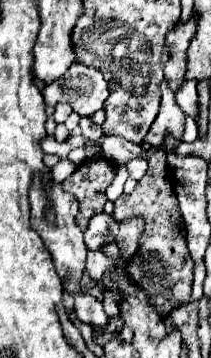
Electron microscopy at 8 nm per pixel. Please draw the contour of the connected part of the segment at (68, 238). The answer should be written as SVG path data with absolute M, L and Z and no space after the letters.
M40 177L34 179L32 187L30 187L30 203L32 203L32 227L34 231L42 237L46 249L50 251L52 259L54 259L54 265L56 265L56 271L58 275L66 277L68 273L68 281L66 281L66 287L64 291L68 295L80 295L82 293L82 287L80 287L80 279L82 279L82 273L84 273L84 261L86 261L86 245L82 243L82 235L84 231L78 227L76 223L76 215L78 215L78 201L68 195L66 191L62 191L62 187L58 183L54 183L52 187L52 207L56 211L56 225L52 223L46 223L44 221L44 211L46 211L46 197L44 197L44 189L40 185Z

